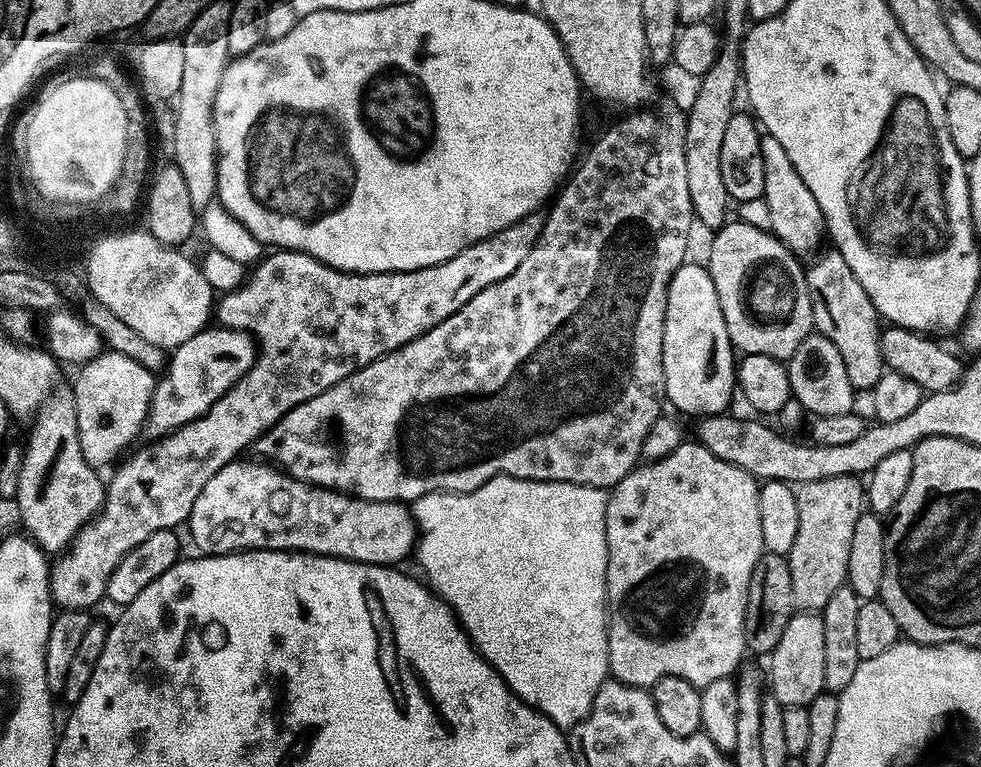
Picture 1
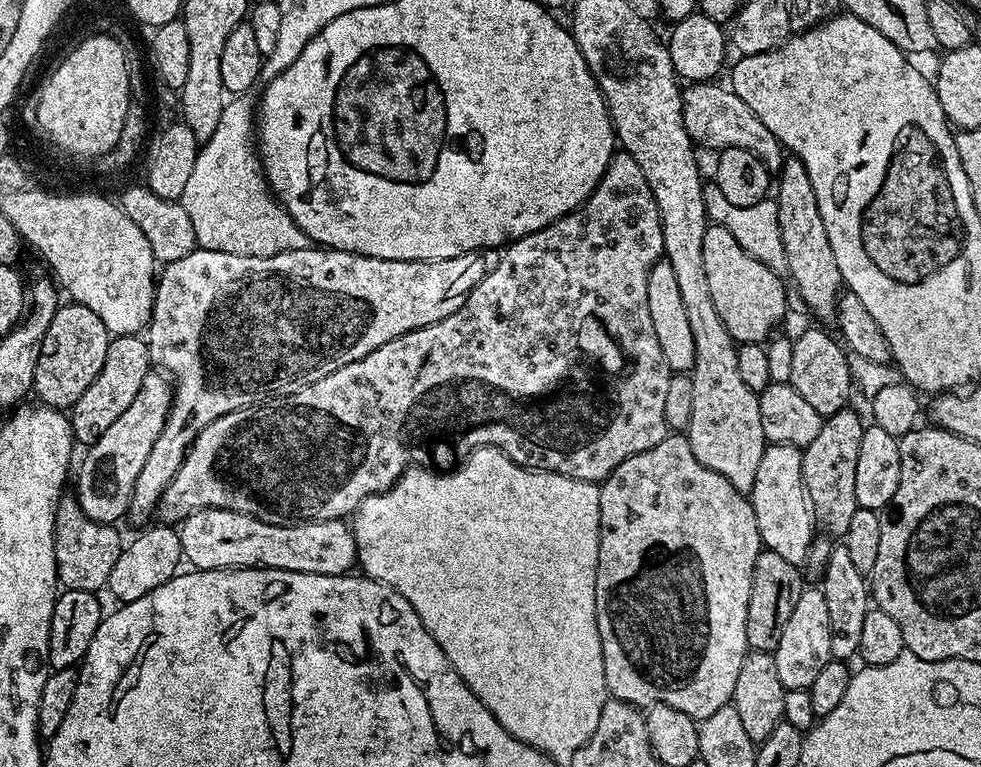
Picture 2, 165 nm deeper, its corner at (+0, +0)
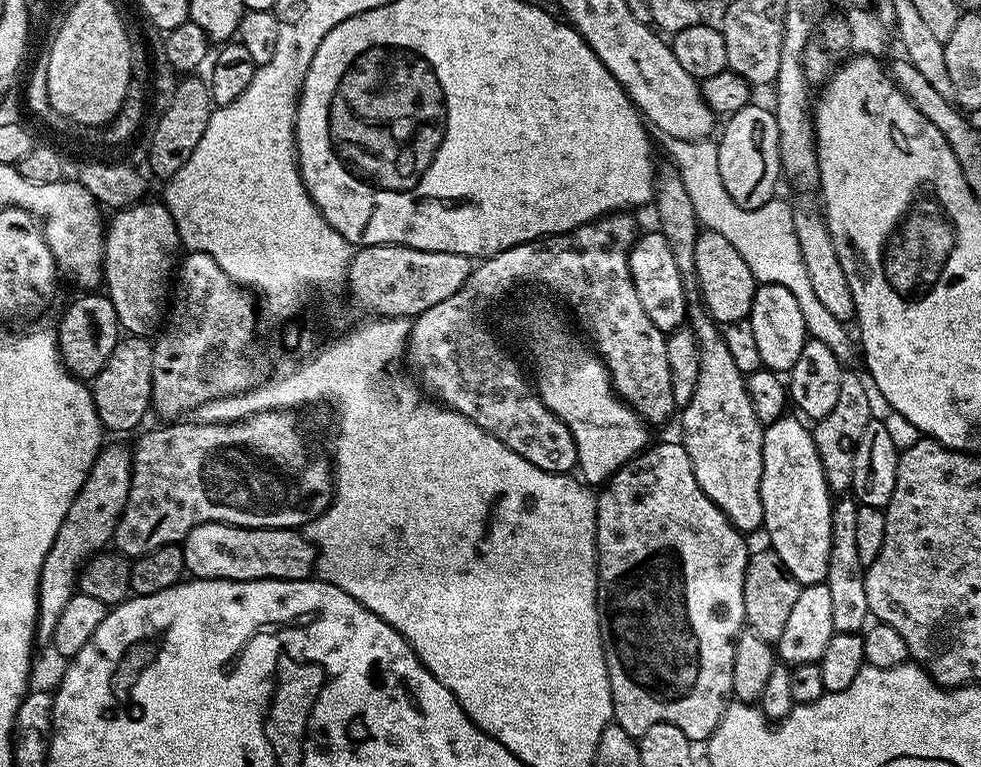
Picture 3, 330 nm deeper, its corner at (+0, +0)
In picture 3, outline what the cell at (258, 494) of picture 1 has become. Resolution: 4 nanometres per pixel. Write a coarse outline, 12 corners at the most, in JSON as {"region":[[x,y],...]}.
{"region":[[203,524],[182,547],[197,580],[306,580],[295,528]]}

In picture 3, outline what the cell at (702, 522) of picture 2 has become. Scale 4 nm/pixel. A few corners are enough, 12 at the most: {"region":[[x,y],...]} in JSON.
{"region":[[683,443],[596,496],[614,723],[707,742],[750,547]]}

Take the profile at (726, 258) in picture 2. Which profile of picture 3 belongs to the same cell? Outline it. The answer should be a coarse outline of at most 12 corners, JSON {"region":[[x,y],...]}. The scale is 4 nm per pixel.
{"region":[[700,230],[694,266],[717,325],[746,320],[758,281],[722,234]]}

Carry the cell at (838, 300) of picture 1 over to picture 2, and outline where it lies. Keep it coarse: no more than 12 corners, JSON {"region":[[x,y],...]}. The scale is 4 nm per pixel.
{"region":[[789,155],[774,184],[787,275],[835,321],[844,279],[810,174]]}

